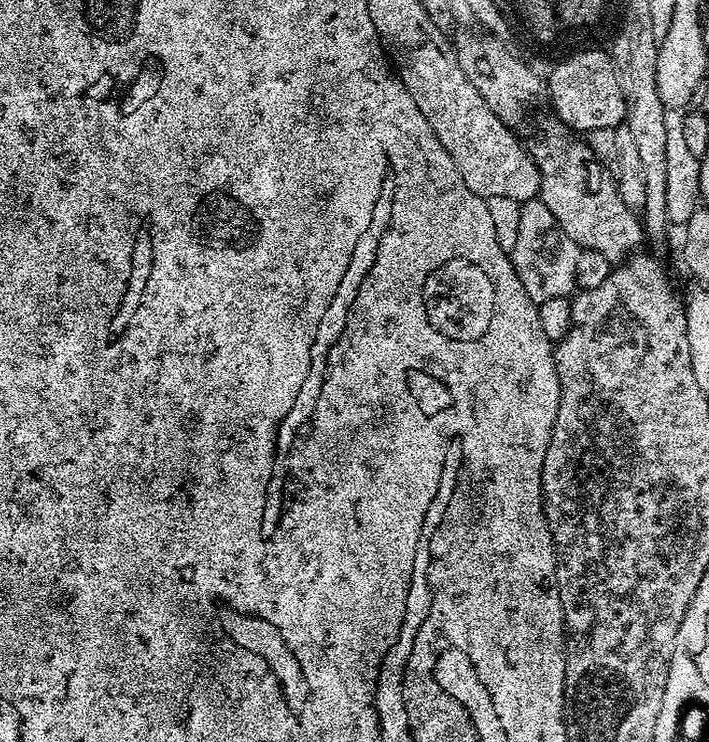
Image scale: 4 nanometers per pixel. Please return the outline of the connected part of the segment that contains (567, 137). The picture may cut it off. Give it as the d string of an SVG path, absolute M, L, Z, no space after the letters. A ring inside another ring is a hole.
M555 118L544 120L540 124L540 141L530 148L532 160L540 171L540 194L538 199L554 214L558 226L570 234L570 238L578 247L594 250L612 265L621 263L629 254L635 253L646 240L646 233L641 217L633 209L628 208L616 189L613 173L608 172L603 163L596 159L595 154L588 149L587 143L572 129Z

